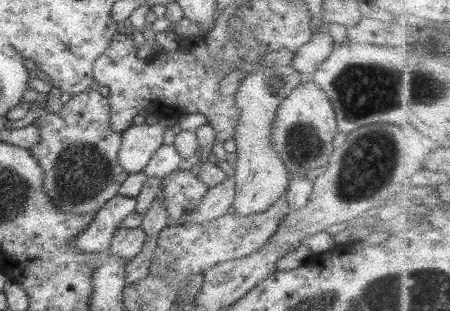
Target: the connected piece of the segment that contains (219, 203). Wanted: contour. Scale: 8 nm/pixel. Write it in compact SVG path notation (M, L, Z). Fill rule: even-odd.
M226 178L221 183L208 188L199 205L195 207L195 211L181 223L201 223L225 215L234 198L234 184L232 178Z

